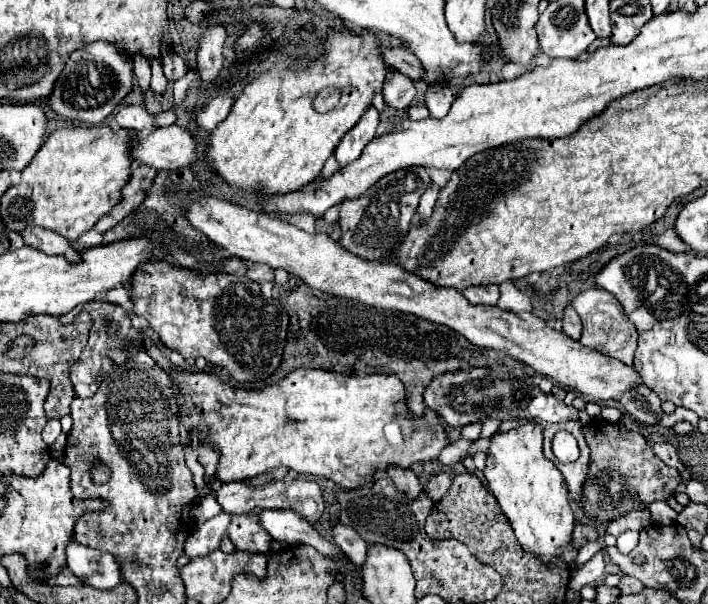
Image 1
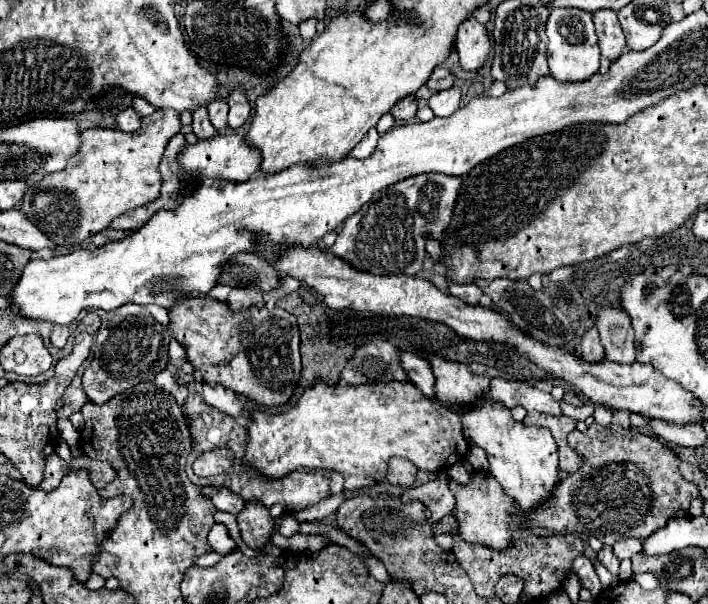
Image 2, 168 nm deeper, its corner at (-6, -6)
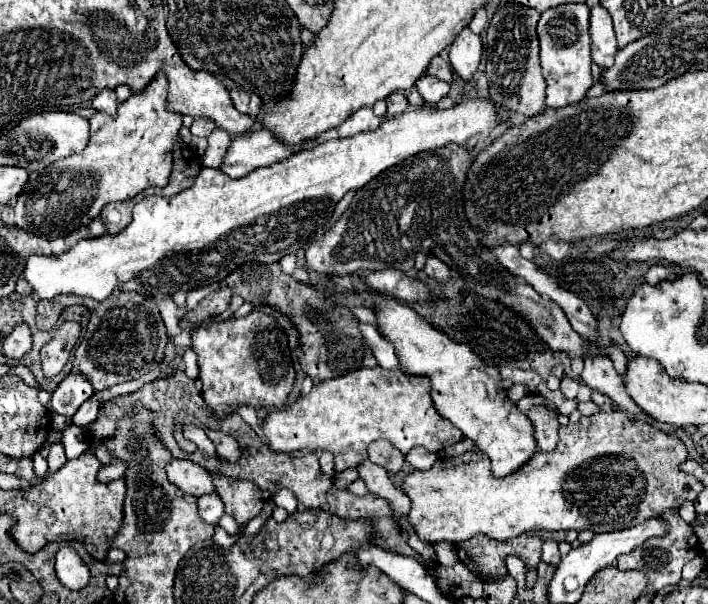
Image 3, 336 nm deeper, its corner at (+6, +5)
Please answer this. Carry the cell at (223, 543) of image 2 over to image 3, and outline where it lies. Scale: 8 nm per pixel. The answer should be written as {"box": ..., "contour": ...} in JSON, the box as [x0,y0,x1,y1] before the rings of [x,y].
{"box":[198,492,224,524],"contour":[[[212,492],[208,496],[200,496],[198,498],[198,512],[200,512],[204,522],[216,524],[216,520],[220,520],[220,516],[224,514],[224,504],[218,498],[218,494]]]}

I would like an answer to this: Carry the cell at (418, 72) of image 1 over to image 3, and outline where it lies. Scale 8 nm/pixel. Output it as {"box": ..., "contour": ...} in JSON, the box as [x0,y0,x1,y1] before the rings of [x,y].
{"box":[426,56,452,82],"contour":[[[440,56],[432,58],[426,74],[432,74],[432,76],[436,76],[436,78],[440,78],[440,80],[446,80],[446,82],[452,82],[452,68],[450,68],[450,64],[448,64],[446,60],[442,60]]]}

